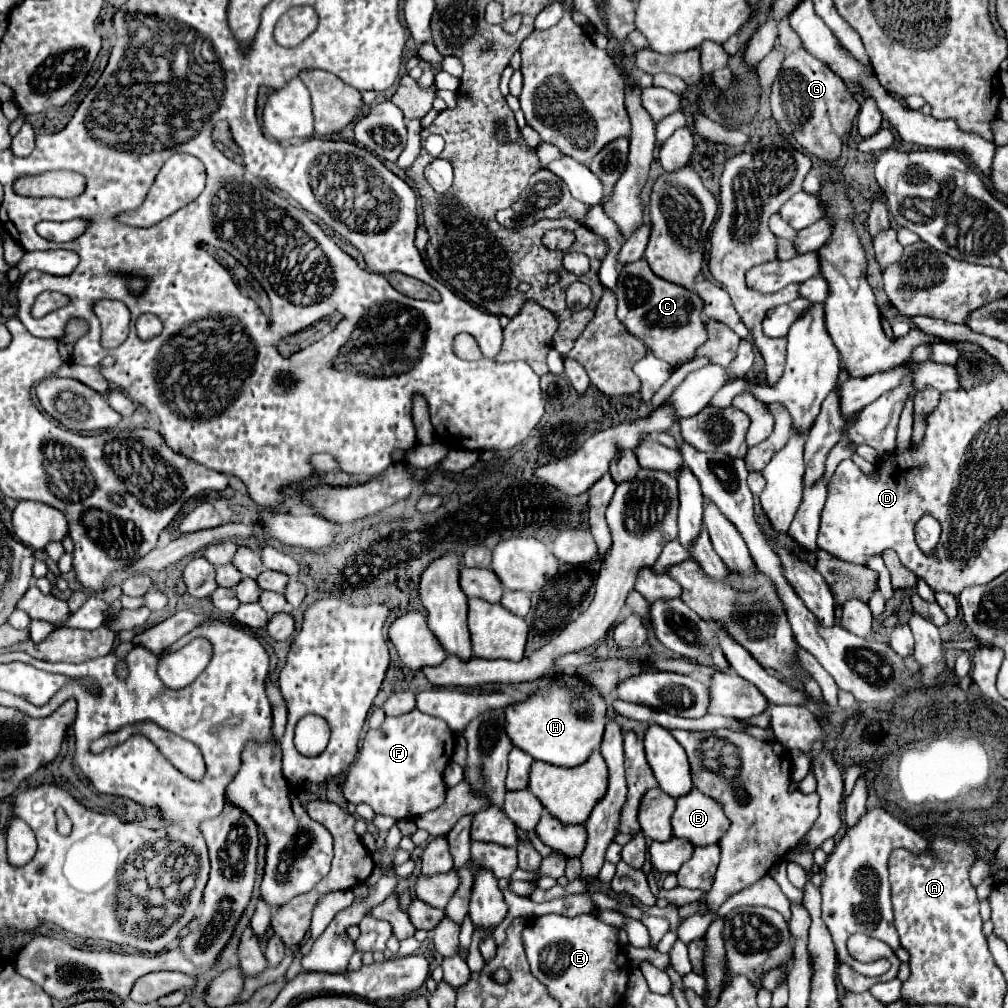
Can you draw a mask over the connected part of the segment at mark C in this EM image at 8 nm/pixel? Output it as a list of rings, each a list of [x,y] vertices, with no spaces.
[[[642,226],[640,232],[634,232],[632,236],[626,238],[622,250],[616,256],[618,266],[622,266],[616,284],[618,320],[628,328],[632,336],[642,340],[656,358],[678,368],[686,362],[692,362],[696,350],[708,340],[706,324],[702,322],[704,302],[694,290],[662,280],[650,270],[646,260],[640,260],[644,256],[646,242],[648,242],[648,226]]]

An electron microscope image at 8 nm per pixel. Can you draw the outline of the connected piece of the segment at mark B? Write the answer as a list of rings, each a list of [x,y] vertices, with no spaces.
[[[696,788],[676,798],[672,814],[672,832],[680,838],[690,840],[694,846],[706,846],[718,842],[728,830],[730,820],[724,816],[720,804],[710,800]]]

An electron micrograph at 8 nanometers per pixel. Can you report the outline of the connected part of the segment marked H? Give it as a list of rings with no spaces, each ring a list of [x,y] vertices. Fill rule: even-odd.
[[[558,676],[558,684],[546,690],[536,690],[516,704],[508,704],[504,710],[506,732],[514,746],[528,752],[534,760],[548,760],[554,766],[578,766],[594,748],[600,746],[606,726],[606,702],[604,696],[582,678]]]

